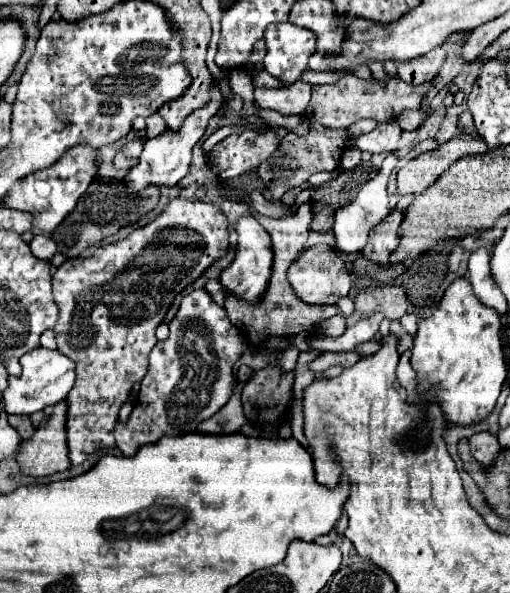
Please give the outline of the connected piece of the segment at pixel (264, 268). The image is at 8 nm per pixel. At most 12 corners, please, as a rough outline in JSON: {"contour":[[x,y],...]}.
{"contour":[[239,217],[235,257],[219,281],[255,303],[273,263],[269,233]]}

